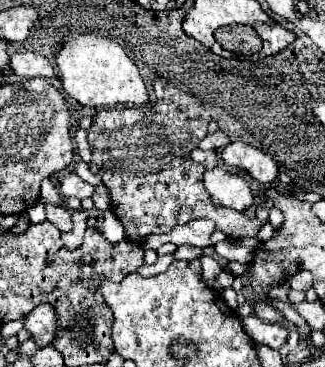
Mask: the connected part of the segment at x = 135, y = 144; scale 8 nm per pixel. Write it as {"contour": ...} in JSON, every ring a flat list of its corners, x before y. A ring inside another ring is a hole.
{"contour":[[157,80,147,90,149,102,145,106,97,112,89,128,93,154,89,168,109,188,111,210,123,222,125,238,137,246,149,234,165,234,175,224,185,224,195,218,213,220,217,230,233,240,257,236,263,222,249,218,245,210,237,212,213,204,203,186,205,168,191,160,191,150,207,134,209,112,191,94,171,92,171,82]]}

